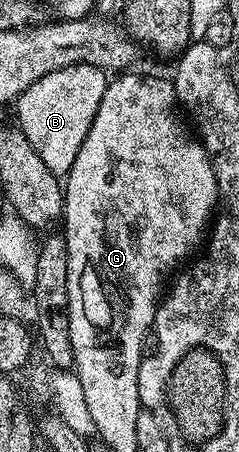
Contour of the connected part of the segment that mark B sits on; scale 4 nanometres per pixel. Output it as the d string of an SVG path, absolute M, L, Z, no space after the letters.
M78 64L50 72L50 76L42 76L42 80L34 80L34 84L16 99L18 128L26 140L30 140L34 152L42 156L50 172L59 175L74 164L74 156L78 156L78 148L82 148L82 140L86 140L86 132L90 132L90 124L94 124L94 114L98 112L98 104L102 104L109 81L105 71L90 64Z

